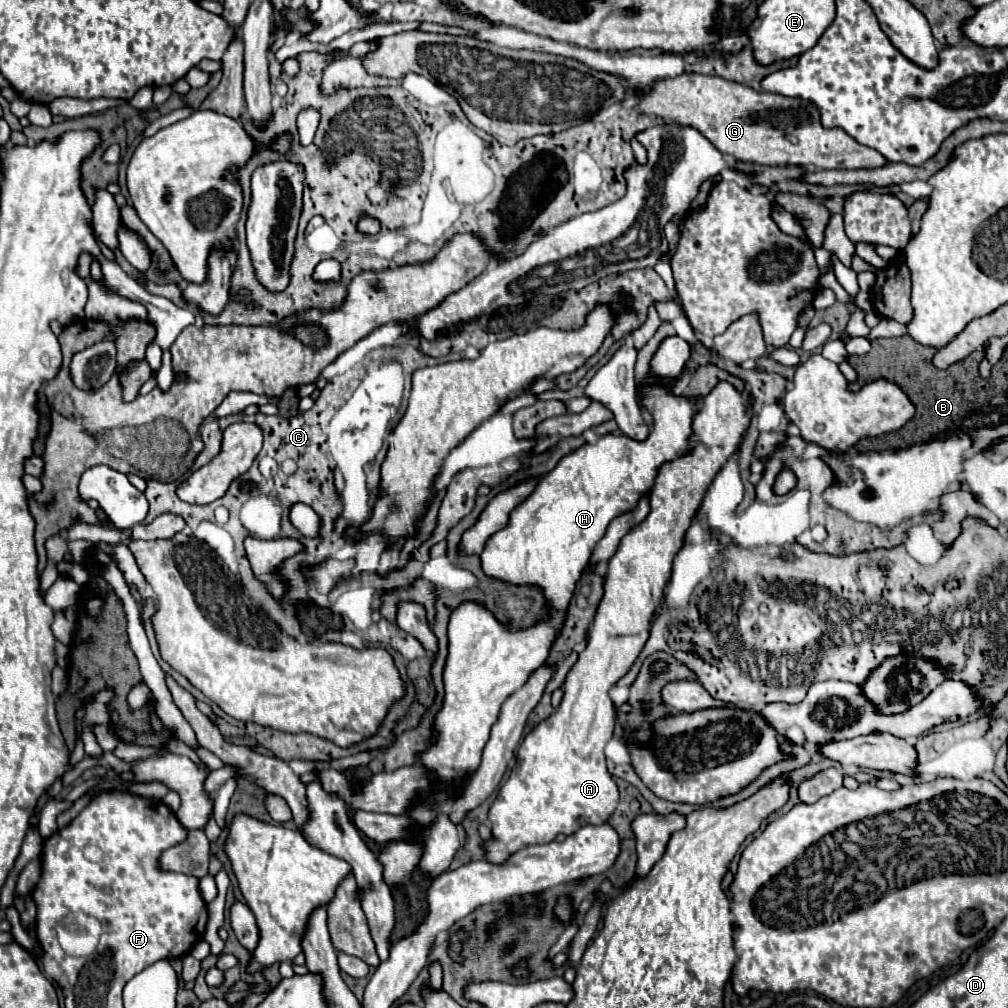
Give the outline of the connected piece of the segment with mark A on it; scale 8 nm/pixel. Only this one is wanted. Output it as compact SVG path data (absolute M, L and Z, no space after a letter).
M726 381L718 383L716 389L698 405L698 411L692 419L692 449L690 453L676 457L676 461L666 461L656 475L654 487L650 489L650 515L636 525L628 535L622 537L614 557L608 563L606 583L604 583L604 597L598 605L596 619L590 629L590 637L586 649L580 653L580 659L568 673L564 681L564 699L560 707L544 719L538 727L532 729L524 737L516 753L516 765L508 777L508 781L500 787L494 805L490 807L490 821L494 839L486 841L486 859L492 863L502 863L514 851L534 845L534 843L548 843L554 841L558 833L572 835L582 825L600 825L604 823L618 805L618 787L610 773L606 771L604 759L604 745L612 739L614 733L614 717L616 707L610 699L610 689L624 677L634 661L638 659L650 631L650 619L662 599L666 581L672 575L672 559L680 551L684 543L684 535L696 517L696 511L708 491L710 483L714 481L716 473L722 465L730 459L734 451L738 451L742 435L750 423L750 403L744 403L742 395L728 385Z

